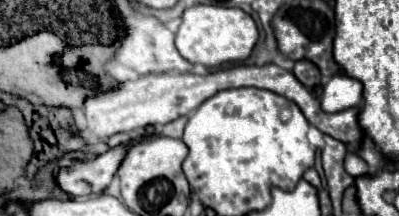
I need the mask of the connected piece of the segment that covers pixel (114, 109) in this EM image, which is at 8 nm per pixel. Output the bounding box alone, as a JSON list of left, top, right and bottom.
[73,65,365,143]

